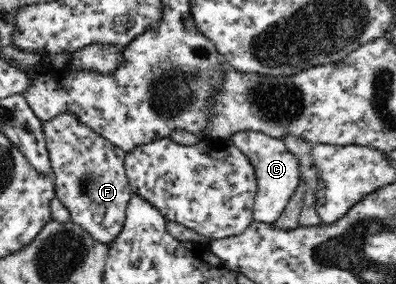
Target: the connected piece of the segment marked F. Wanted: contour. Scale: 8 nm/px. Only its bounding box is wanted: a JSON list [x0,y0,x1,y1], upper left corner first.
[43,112,133,245]

